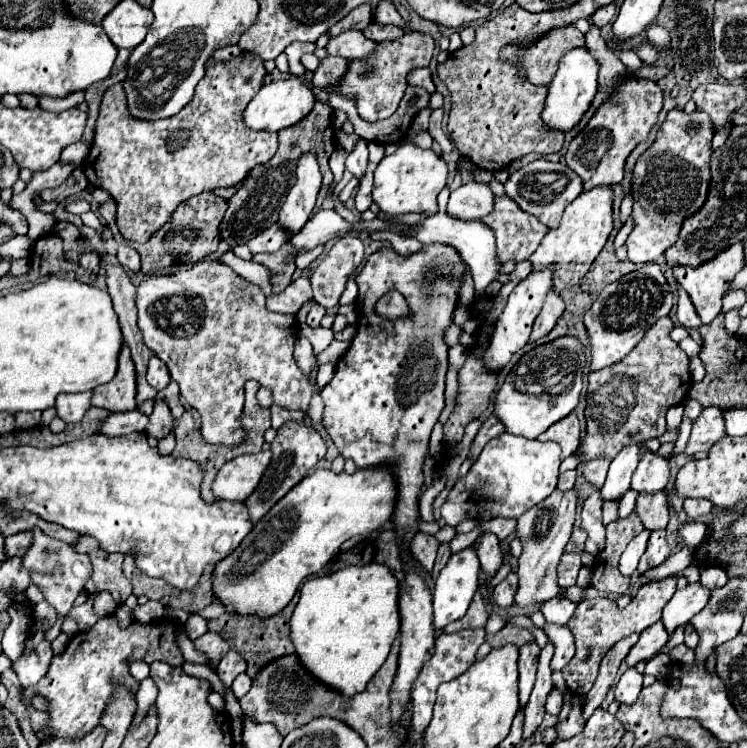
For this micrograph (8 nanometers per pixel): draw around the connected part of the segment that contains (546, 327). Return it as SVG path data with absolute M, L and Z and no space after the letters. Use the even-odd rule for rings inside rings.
M550 290L548 296L546 296L546 302L544 302L544 308L542 308L542 312L538 314L538 318L534 322L534 330L532 330L530 340L534 342L534 340L546 336L556 326L556 322L562 316L564 308L566 308L564 300L554 290Z

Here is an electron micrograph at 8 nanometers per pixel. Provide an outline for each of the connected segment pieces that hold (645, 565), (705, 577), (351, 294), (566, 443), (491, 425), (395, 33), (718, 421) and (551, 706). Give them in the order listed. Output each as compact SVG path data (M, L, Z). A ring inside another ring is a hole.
M654 530L650 534L650 540L648 540L648 548L644 552L644 556L640 558L640 564L638 564L638 572L646 572L658 564L662 564L670 554L670 546L666 542L666 530Z
M708 566L708 568L702 568L700 582L702 582L708 590L714 590L716 586L724 586L724 584L728 582L728 574L726 574L722 568Z
M349 279L338 302L338 306L355 304L356 298L358 298L358 286L353 279Z
M572 412L566 418L558 420L556 424L552 424L542 436L540 440L552 440L558 442L562 448L562 460L570 454L576 452L576 448L580 446L580 420L578 416Z
M492 414L490 418L486 418L484 424L482 424L482 428L480 428L480 432L476 434L476 438L472 442L472 448L470 448L470 454L474 456L474 460L480 456L482 448L486 446L486 442L492 440L492 438L496 438L496 436L500 436L502 432L504 432L504 424L500 424L498 416Z
M370 24L366 30L364 30L364 36L366 38L372 38L376 42L384 42L384 40L396 40L404 34L404 30L400 26L380 26L380 24Z
M704 408L702 414L692 422L692 434L686 446L686 454L696 454L700 450L708 452L718 440L726 436L726 420L720 408Z
M554 688L554 690L548 694L548 700L546 700L546 712L558 716L560 708L562 708L562 694Z

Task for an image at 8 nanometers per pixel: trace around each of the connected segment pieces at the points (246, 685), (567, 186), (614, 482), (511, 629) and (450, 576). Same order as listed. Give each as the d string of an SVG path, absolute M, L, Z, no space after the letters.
M240 674L240 676L236 676L236 680L232 682L232 692L234 692L238 698L242 698L242 696L250 690L250 686L252 686L252 678L250 678L248 674Z
M534 160L528 166L524 166L522 170L510 174L508 182L504 184L508 196L524 210L530 212L534 216L538 216L540 222L548 224L548 228L556 228L562 220L564 208L576 200L582 190L584 190L584 182L580 180L580 176L576 176L576 172L572 172L564 162L548 162L548 160Z
M652 438L652 440L646 440L646 442L630 444L624 450L620 450L620 454L610 464L604 486L600 488L600 498L604 502L606 500L620 500L630 490L630 478L632 478L632 472L634 472L636 464L638 464L638 456L640 456L642 448L658 450L660 440Z
M504 626L500 632L496 634L486 634L486 642L492 646L492 648L498 648L498 646L504 646L504 644L516 644L516 646L522 646L524 642L530 642L534 640L532 634L526 630L526 628L518 628L518 626Z
M472 548L454 554L436 578L432 594L434 628L442 630L446 624L462 618L480 588L480 560Z

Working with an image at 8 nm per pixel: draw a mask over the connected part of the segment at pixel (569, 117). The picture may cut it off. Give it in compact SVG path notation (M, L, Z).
M572 48L570 52L564 52L558 64L558 72L550 82L550 92L546 98L546 108L542 112L542 120L550 128L558 130L570 130L574 128L582 114L588 110L592 98L596 96L598 90L598 72L600 72L600 62L592 56L592 50L588 48Z

